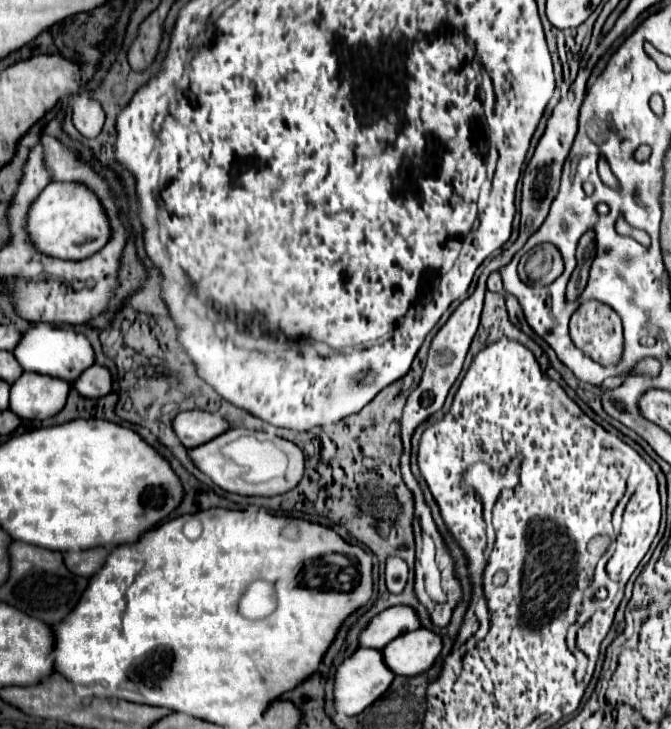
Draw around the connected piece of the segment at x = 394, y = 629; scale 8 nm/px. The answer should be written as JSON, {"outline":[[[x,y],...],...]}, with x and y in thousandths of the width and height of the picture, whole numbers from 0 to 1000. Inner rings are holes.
{"outline":[[[590,830],[566,844],[560,844],[551,857],[537,871],[537,888],[557,888],[572,890],[584,877],[599,868],[617,866],[626,860],[626,849],[620,838],[608,830]]]}

